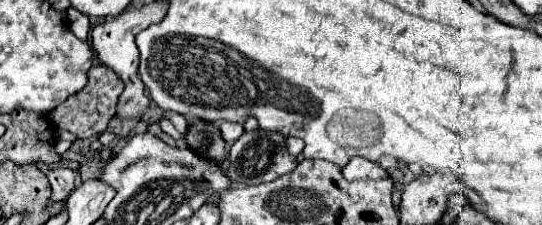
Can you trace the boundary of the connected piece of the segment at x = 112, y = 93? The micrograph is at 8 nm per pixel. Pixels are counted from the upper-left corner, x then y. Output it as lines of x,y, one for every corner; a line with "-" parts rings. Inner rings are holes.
95,67
93,69
95,73
89,71
89,81
87,85
75,93
73,97
69,97
65,103
61,103
57,109
53,109
47,119
51,125
55,125
57,129
67,129
71,133
75,133
79,139
89,139
89,137
95,137
99,133
105,131
107,123
111,121
111,117
115,115
115,105
117,105
117,99
123,91
123,81
107,67

